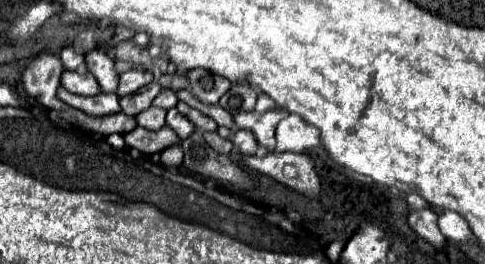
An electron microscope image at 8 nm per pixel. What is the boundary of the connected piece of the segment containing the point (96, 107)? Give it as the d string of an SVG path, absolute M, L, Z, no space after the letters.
M59 87L57 89L57 97L63 103L67 103L67 105L71 105L71 107L75 107L75 109L87 113L87 115L93 115L93 117L115 115L115 113L121 111L117 95L105 95L105 93L101 93L97 97L81 97L81 95L69 93L65 87Z

